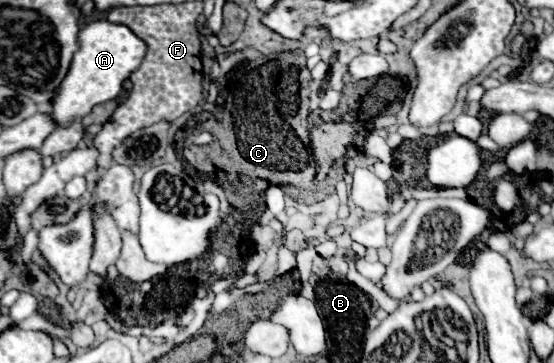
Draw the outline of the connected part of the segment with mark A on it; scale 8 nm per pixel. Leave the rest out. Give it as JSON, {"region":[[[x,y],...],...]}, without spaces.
{"region":[[[107,20],[89,22],[81,28],[77,38],[79,50],[73,54],[67,76],[57,88],[55,98],[49,102],[49,114],[59,128],[71,126],[77,118],[87,116],[93,106],[117,98],[123,88],[123,82],[135,72],[147,52],[145,42],[137,40],[129,28],[123,24],[109,24]]]}

